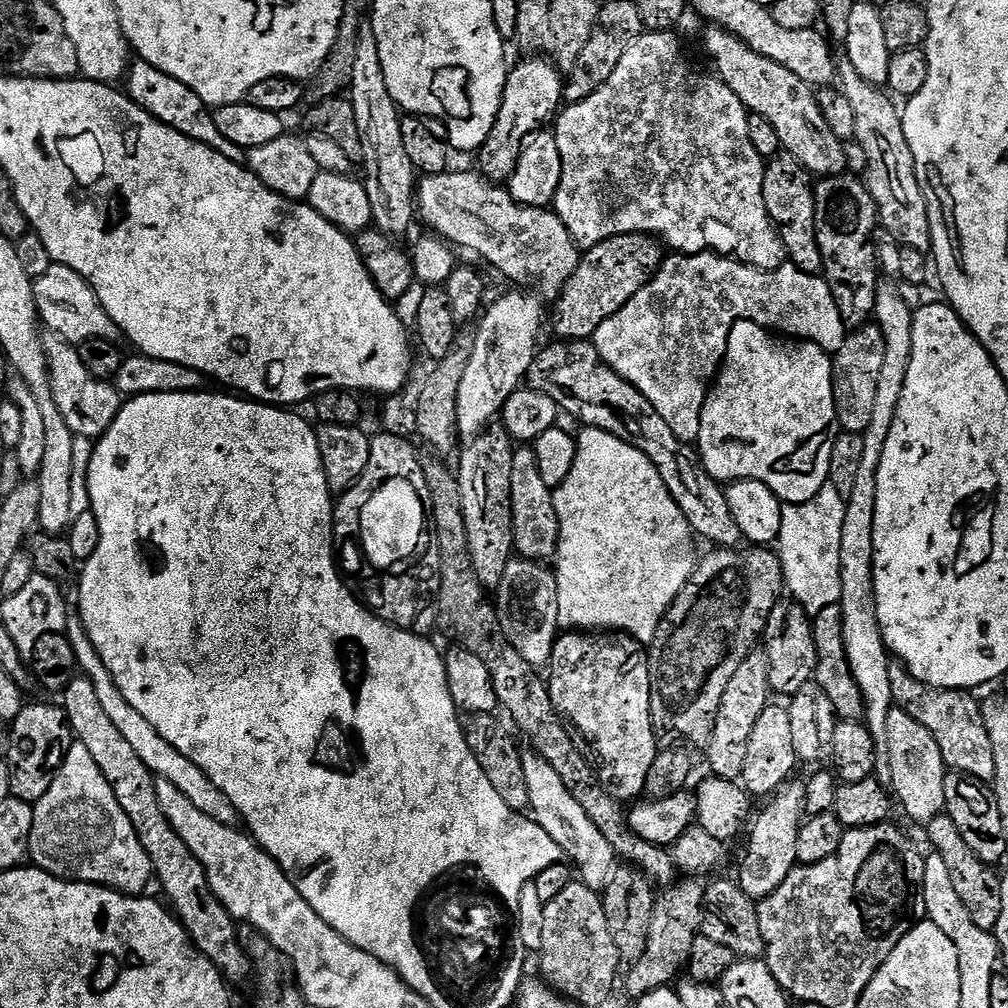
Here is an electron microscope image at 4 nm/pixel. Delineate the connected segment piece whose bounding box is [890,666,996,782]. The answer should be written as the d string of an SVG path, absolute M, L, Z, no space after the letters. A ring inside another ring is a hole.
M902 666L891 667L890 676L893 703L903 708L915 721L922 722L931 733L938 734L937 740L945 767L958 772L968 772L980 780L991 781L996 775L996 766L992 746L981 724L979 699L965 689L939 689L920 683Z

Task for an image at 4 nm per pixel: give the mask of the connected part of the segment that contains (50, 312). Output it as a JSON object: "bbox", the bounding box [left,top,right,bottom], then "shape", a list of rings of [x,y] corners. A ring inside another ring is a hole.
{"bbox":[33,263,118,346],"shape":[[[53,263],[46,275],[35,277],[33,292],[43,327],[45,329],[48,327],[52,331],[49,333],[55,334],[59,339],[67,340],[73,346],[79,346],[86,340],[112,342],[117,339],[115,337],[118,336],[116,324],[98,302],[92,285],[86,283],[74,270]]]}

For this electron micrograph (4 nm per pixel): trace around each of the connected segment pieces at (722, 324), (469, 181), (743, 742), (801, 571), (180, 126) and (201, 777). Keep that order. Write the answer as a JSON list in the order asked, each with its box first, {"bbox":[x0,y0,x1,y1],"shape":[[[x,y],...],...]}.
[{"bbox":[591,251,846,446],"shape":[[[715,251],[700,252],[696,255],[672,254],[663,261],[660,269],[645,288],[638,290],[638,294],[634,294],[634,298],[630,298],[630,302],[626,302],[626,306],[622,306],[622,310],[618,310],[618,314],[614,314],[610,318],[606,318],[606,322],[602,322],[602,326],[598,326],[598,330],[592,335],[591,341],[595,344],[598,354],[611,368],[618,373],[626,382],[630,382],[637,390],[650,402],[650,406],[654,406],[654,410],[658,410],[658,414],[662,414],[662,418],[666,418],[666,426],[670,426],[670,430],[674,430],[674,434],[680,439],[685,446],[699,441],[700,438],[700,419],[702,418],[702,406],[708,397],[708,389],[710,387],[710,372],[708,376],[708,364],[713,366],[719,365],[724,358],[724,348],[728,344],[728,332],[734,327],[738,320],[749,320],[755,324],[761,324],[769,331],[777,334],[784,333],[787,337],[798,340],[809,340],[814,342],[829,354],[835,354],[838,350],[842,350],[842,342],[846,335],[846,329],[842,322],[842,314],[838,310],[838,306],[834,302],[834,294],[830,290],[827,280],[823,275],[813,274],[811,272],[803,272],[801,268],[795,266],[785,266],[775,268],[772,272],[764,272],[761,268],[753,268],[750,264],[741,264],[735,258],[729,258],[724,254],[717,254]]]},{"bbox":[418,170,578,290],"shape":[[[449,170],[437,176],[424,176],[418,184],[419,219],[424,219],[437,232],[433,233],[449,245],[461,244],[462,247],[477,252],[486,263],[493,264],[502,275],[509,276],[512,280],[541,280],[553,290],[563,288],[576,269],[578,248],[555,211],[525,208],[512,199],[507,187],[497,186],[492,181],[485,180],[483,175],[473,172]]]},{"bbox":[707,654,770,781],"shape":[[[752,654],[734,670],[734,678],[726,686],[726,694],[722,694],[721,706],[717,712],[712,731],[707,737],[708,764],[721,780],[735,781],[741,775],[743,764],[747,760],[747,748],[754,726],[758,726],[758,718],[770,705],[768,690],[768,662],[764,654]]]},{"bbox":[776,483,846,616],"shape":[[[827,483],[810,502],[787,504],[783,508],[782,530],[779,531],[776,553],[783,566],[789,595],[810,616],[815,616],[820,610],[840,600],[840,552],[846,504],[845,497],[838,494],[837,488]]]},{"bbox":[126,60,244,161],"shape":[[[138,60],[135,61],[129,69],[126,85],[127,95],[140,108],[147,110],[156,120],[162,121],[164,125],[170,125],[172,129],[178,130],[179,133],[186,134],[187,137],[194,141],[202,141],[203,144],[211,146],[216,152],[220,152],[224,157],[234,161],[241,161],[244,156],[244,150],[228,139],[219,134],[216,123],[212,118],[212,112],[207,105],[202,102],[198,94],[179,80],[170,78],[169,75],[158,71],[156,67]]]},{"bbox":[61,583,239,825],"shape":[[[63,583],[61,585],[63,603],[66,606],[67,624],[64,631],[72,645],[75,663],[77,667],[94,682],[97,691],[98,702],[102,705],[102,710],[110,717],[110,722],[118,728],[124,740],[130,743],[134,752],[142,758],[142,762],[148,770],[157,777],[166,778],[170,783],[186,795],[189,800],[211,818],[225,825],[235,825],[239,821],[239,813],[235,807],[224,796],[224,792],[218,791],[213,786],[212,781],[192,760],[186,759],[168,740],[162,738],[160,734],[142,717],[124,698],[118,690],[116,683],[105,664],[102,662],[96,648],[89,640],[88,632],[84,628],[84,623],[80,616],[80,589],[75,583]]]}]

